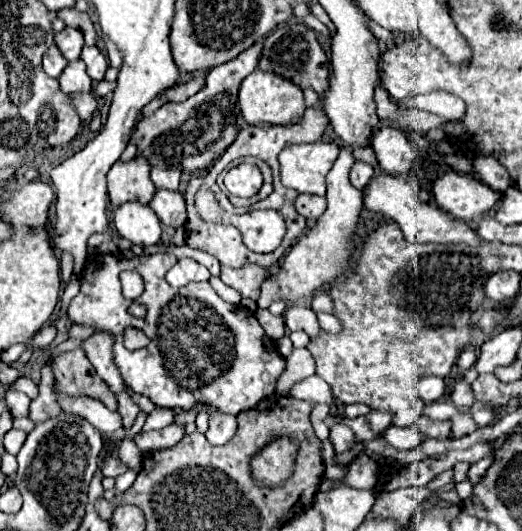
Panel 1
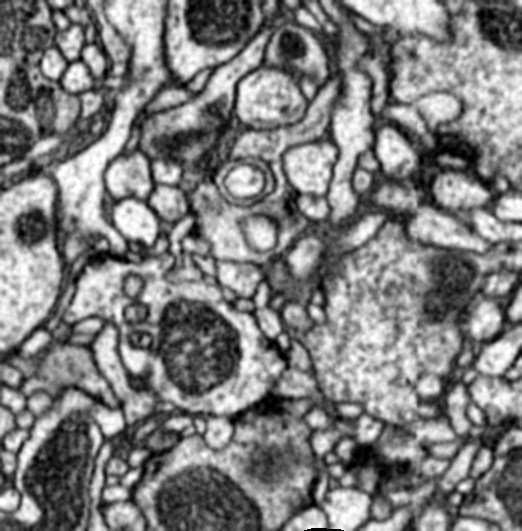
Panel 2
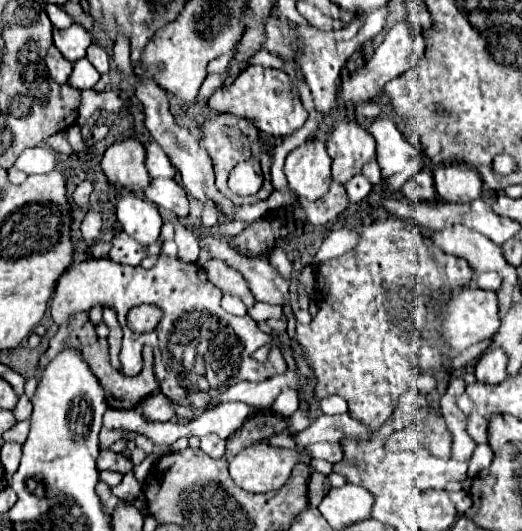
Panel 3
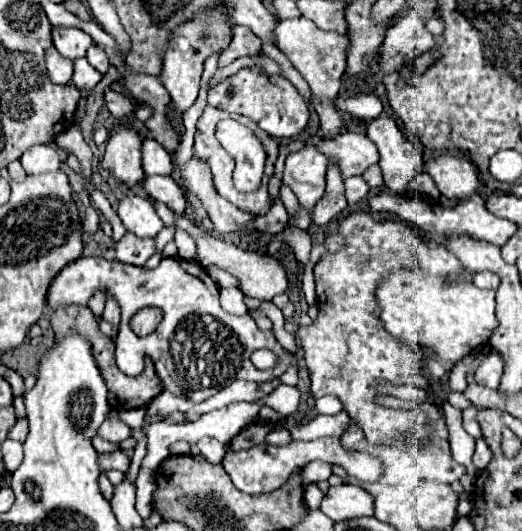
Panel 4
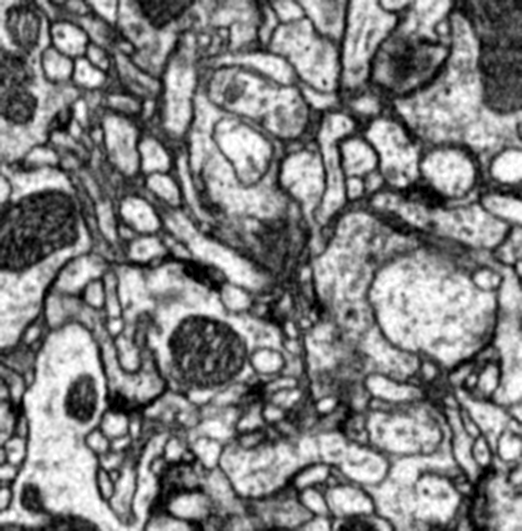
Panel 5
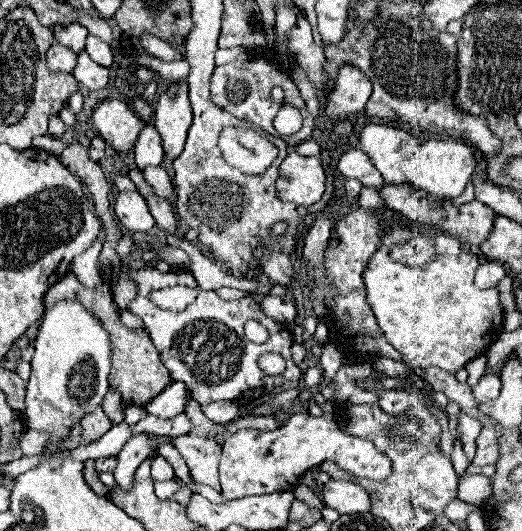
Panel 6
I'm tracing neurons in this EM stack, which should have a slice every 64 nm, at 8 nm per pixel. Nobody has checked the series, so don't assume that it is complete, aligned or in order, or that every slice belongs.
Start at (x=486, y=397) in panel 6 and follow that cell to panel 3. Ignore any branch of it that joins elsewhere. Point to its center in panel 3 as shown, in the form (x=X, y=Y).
(x=492, y=369)

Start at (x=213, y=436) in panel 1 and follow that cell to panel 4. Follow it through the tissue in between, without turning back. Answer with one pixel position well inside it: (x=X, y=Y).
(x=212, y=450)

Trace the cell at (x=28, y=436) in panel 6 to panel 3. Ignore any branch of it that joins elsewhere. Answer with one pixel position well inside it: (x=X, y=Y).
(x=11, y=455)

